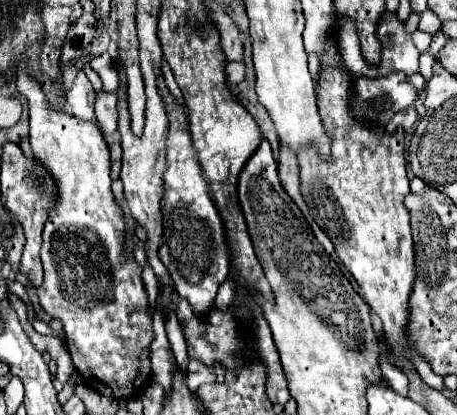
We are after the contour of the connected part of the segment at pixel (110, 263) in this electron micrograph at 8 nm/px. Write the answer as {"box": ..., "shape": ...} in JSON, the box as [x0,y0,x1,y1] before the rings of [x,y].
{"box":[17,62,153,398],"shape":[[[25,62],[19,66],[17,90],[29,102],[29,142],[33,158],[45,166],[55,178],[57,202],[49,210],[49,220],[43,230],[41,262],[45,280],[37,288],[39,304],[49,314],[63,322],[65,346],[73,358],[77,374],[83,382],[109,398],[131,398],[139,394],[151,376],[149,346],[153,342],[151,306],[141,280],[141,266],[133,256],[125,258],[125,220],[123,210],[115,202],[109,178],[109,148],[95,122],[77,120],[69,112],[57,112],[47,104],[41,86],[27,74]]]}

